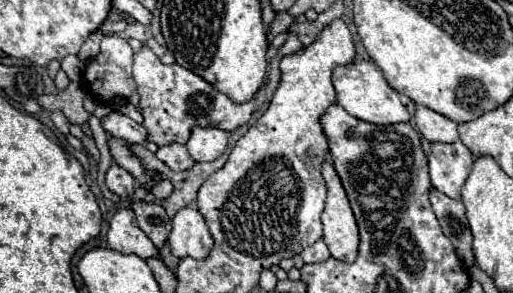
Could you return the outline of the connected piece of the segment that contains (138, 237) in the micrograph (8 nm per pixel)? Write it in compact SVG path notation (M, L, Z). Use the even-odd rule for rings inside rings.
M129 207L119 209L113 215L113 219L109 223L109 231L107 231L107 243L113 251L135 253L141 259L159 257L159 251L155 249L151 239L137 227L135 213Z

